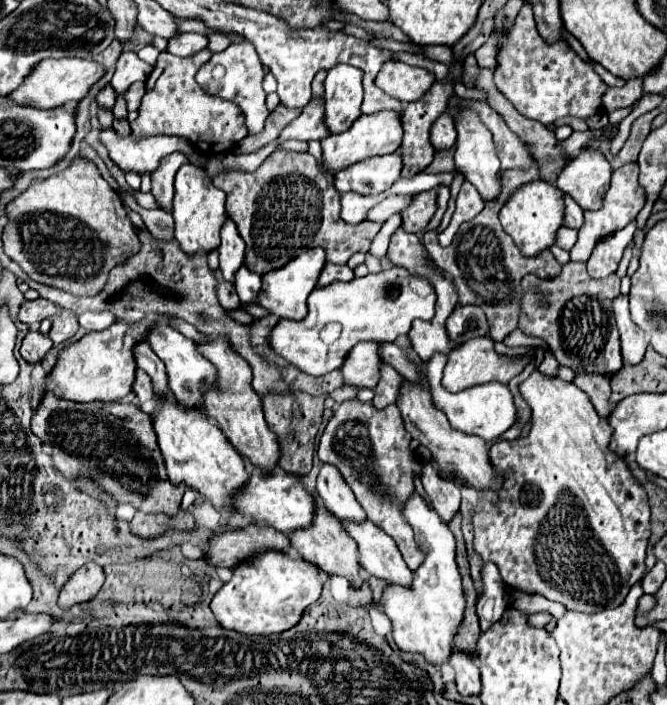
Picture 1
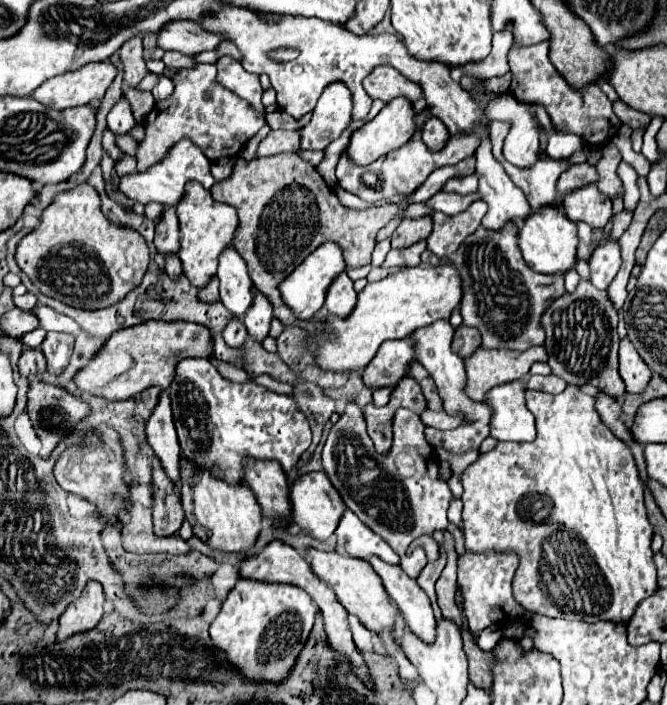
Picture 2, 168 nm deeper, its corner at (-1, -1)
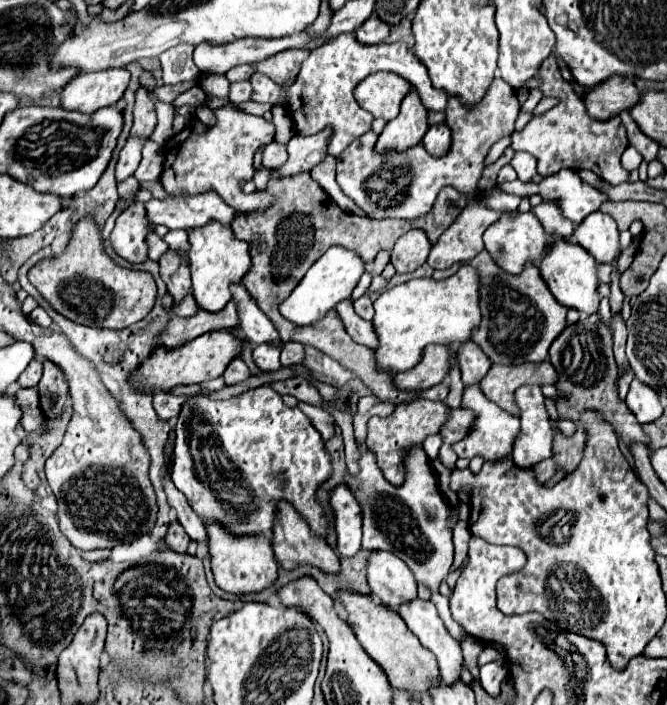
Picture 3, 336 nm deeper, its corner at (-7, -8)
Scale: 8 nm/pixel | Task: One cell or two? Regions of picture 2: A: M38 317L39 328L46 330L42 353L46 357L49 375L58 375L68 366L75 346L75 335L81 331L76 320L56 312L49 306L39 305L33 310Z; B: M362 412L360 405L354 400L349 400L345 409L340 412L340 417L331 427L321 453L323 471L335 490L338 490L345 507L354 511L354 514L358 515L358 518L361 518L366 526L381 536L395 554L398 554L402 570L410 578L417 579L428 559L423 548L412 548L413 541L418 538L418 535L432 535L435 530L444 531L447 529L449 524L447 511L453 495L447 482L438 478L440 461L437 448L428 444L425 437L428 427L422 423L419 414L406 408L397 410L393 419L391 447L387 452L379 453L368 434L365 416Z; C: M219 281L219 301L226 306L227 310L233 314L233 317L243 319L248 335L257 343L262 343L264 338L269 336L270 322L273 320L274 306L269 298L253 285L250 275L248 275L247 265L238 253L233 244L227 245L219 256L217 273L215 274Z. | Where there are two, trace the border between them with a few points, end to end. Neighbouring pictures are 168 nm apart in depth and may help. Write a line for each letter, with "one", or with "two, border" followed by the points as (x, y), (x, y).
A: two, border (46, 333), (49, 330), (54, 330), (69, 332), (74, 335)
B: one
C: two, border (253, 285), (250, 288), (250, 303), (243, 313), (243, 318)

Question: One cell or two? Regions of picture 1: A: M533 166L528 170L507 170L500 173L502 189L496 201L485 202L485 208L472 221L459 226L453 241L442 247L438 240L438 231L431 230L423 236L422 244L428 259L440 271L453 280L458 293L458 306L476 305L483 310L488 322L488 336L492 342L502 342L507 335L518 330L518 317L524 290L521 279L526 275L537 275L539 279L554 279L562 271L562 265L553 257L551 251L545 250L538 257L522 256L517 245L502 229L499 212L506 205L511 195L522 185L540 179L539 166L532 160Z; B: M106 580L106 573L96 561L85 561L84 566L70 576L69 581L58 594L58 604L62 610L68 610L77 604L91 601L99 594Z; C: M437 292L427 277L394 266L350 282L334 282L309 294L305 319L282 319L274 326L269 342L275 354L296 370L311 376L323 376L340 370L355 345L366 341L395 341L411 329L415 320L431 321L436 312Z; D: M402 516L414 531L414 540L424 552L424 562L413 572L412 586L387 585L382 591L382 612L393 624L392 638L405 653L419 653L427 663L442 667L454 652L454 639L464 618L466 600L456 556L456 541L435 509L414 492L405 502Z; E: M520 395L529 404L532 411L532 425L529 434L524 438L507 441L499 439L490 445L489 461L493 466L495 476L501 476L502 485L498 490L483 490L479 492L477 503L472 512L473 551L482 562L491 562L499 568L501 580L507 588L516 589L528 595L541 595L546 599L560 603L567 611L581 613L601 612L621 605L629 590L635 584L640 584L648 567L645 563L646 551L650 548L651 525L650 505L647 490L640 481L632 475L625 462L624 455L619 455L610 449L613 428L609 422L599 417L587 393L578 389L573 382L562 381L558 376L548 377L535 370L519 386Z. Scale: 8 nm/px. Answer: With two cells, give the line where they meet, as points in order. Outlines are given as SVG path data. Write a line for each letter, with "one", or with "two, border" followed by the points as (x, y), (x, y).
A: one
B: one
C: one
D: one
E: one

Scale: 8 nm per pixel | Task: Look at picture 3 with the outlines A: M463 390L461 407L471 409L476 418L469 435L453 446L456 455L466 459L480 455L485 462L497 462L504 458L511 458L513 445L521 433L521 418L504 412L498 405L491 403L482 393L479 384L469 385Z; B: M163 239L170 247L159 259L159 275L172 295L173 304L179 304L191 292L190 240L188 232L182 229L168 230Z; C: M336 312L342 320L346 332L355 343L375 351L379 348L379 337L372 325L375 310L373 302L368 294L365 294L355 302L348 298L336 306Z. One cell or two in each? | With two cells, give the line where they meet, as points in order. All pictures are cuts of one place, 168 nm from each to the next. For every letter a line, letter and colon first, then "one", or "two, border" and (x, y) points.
A: one
B: two, border (169, 248), (179, 256), (188, 264)
C: two, border (353, 302), (353, 309), (361, 317), (371, 322)

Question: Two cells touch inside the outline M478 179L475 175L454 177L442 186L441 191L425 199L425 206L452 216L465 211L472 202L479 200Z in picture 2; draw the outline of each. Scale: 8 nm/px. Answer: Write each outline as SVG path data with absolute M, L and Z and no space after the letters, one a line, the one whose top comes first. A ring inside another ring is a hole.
M468 175L464 177L454 177L442 186L441 191L455 193L460 195L468 195L474 193L478 189L478 179L475 175Z
M439 191L434 196L425 199L425 206L434 211L443 212L447 216L452 216L465 211L472 202L479 200L477 191L468 195L460 195Z

